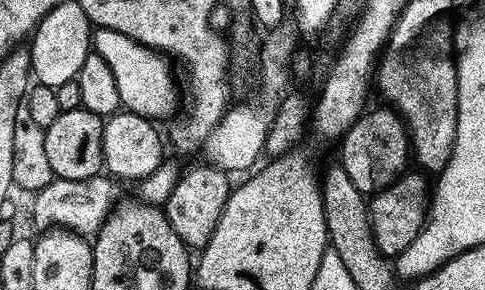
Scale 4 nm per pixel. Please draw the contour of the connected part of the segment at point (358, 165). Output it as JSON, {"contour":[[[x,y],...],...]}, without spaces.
{"contour":[[[380,106],[374,112],[366,111],[360,115],[348,132],[340,141],[341,157],[339,163],[343,170],[347,172],[351,182],[364,194],[374,194],[387,187],[406,171],[405,163],[411,160],[411,145],[409,143],[409,133],[405,126],[405,121],[388,106]]]}

